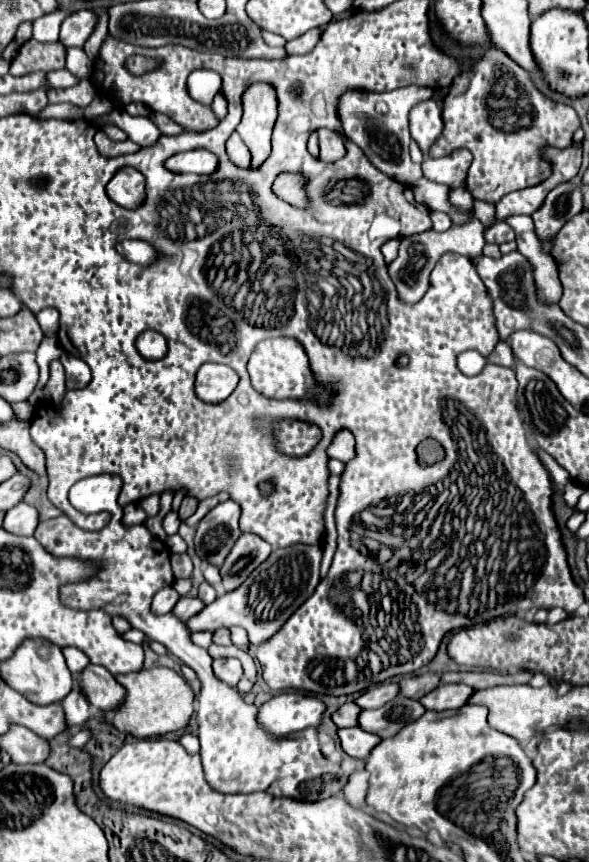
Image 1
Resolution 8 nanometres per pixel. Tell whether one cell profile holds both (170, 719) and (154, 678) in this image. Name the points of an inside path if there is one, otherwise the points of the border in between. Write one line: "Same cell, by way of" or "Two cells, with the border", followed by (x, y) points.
Same cell, by way of (164, 699)

